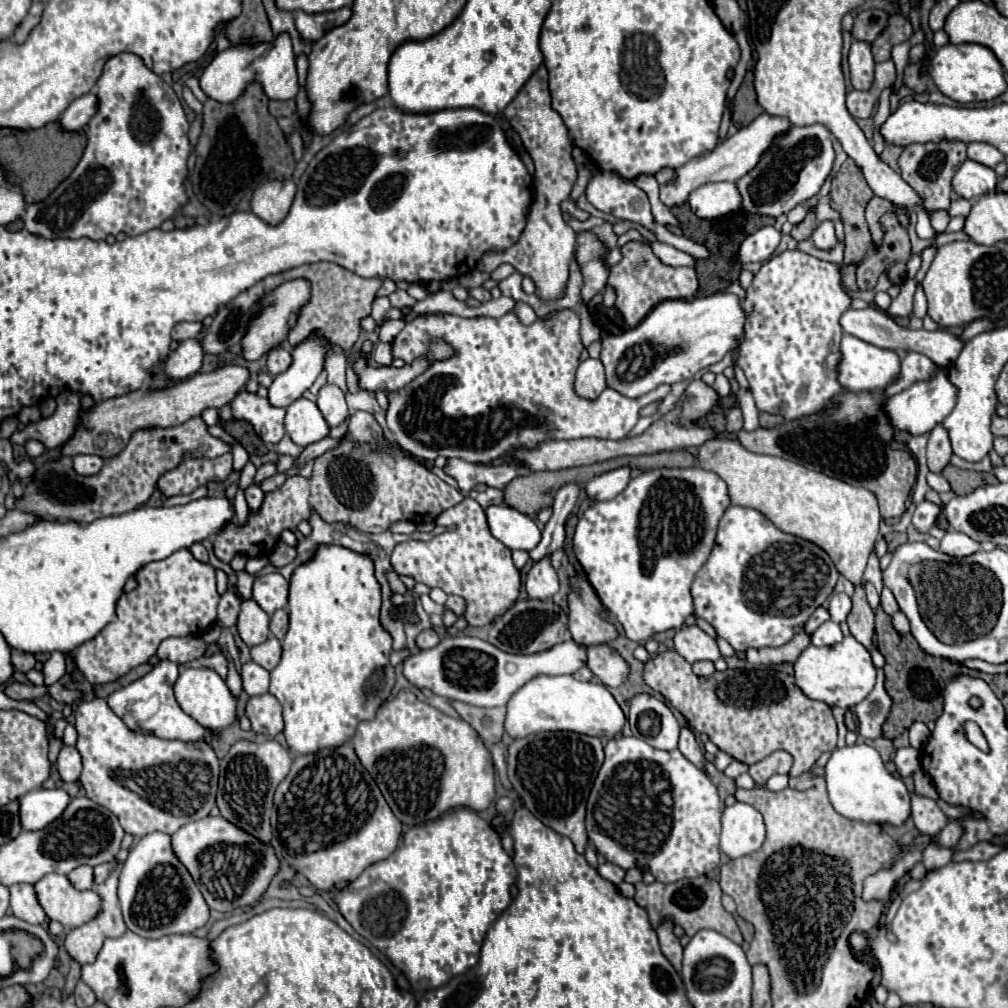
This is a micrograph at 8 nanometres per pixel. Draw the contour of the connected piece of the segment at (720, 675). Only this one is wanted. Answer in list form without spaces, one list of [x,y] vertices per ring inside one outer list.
[[[668,649],[646,661],[644,681],[654,691],[662,693],[664,699],[668,699],[686,717],[694,731],[706,733],[708,739],[718,745],[718,749],[746,765],[754,765],[770,753],[784,749],[794,757],[790,777],[798,777],[804,771],[810,771],[824,751],[836,749],[836,721],[832,715],[832,707],[806,697],[802,689],[794,683],[794,677],[790,677],[788,673],[776,669],[726,669],[702,679],[694,675],[692,665],[686,663],[684,657],[680,657],[674,649]]]

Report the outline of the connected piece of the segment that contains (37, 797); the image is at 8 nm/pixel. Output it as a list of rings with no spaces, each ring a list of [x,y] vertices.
[[[36,789],[20,797],[20,821],[26,831],[40,831],[68,807],[70,795],[64,789]]]

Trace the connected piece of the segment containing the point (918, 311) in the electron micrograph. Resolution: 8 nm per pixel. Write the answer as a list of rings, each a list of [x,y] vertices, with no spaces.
[[[918,285],[916,295],[914,295],[914,311],[912,311],[912,315],[918,317],[918,319],[926,317],[926,297],[924,297],[924,291],[922,291],[920,285]]]

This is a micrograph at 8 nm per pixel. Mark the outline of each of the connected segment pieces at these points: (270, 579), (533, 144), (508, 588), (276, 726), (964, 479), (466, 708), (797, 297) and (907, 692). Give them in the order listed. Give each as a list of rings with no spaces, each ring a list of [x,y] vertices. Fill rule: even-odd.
[[[280,573],[256,577],[252,599],[266,611],[266,615],[272,615],[288,603],[288,581]]]
[[[542,65],[520,89],[520,93],[504,109],[508,125],[520,135],[526,151],[534,161],[534,187],[536,201],[532,203],[526,229],[520,235],[520,241],[504,253],[486,253],[478,261],[478,269],[490,273],[494,263],[510,263],[518,273],[528,275],[536,283],[536,293],[542,299],[558,299],[568,281],[568,265],[576,247],[576,233],[562,219],[560,203],[570,199],[572,185],[576,181],[576,163],[572,159],[572,141],[568,137],[562,117],[550,105],[548,91],[548,73]]]
[[[466,497],[456,507],[450,507],[444,513],[440,513],[436,523],[456,523],[456,527],[452,531],[436,535],[428,543],[424,543],[424,541],[406,541],[406,543],[396,545],[396,549],[392,553],[392,567],[394,567],[394,571],[400,573],[400,575],[410,575],[418,583],[424,583],[428,587],[440,587],[446,593],[460,595],[466,601],[464,619],[468,621],[470,627],[490,625],[494,619],[502,617],[516,603],[516,599],[520,595],[520,587],[522,587],[520,571],[512,563],[510,549],[504,547],[498,539],[494,539],[490,535],[484,509],[474,499],[470,499],[470,497]]]
[[[270,693],[250,697],[248,705],[246,705],[246,715],[252,723],[254,733],[274,737],[284,729],[282,707],[280,707],[278,699],[274,699],[274,695],[270,695]]]
[[[948,465],[942,475],[948,479],[948,483],[952,485],[952,491],[956,495],[968,495],[970,491],[986,485],[986,479],[982,473],[976,473],[976,471],[962,471],[962,469],[956,469],[952,465]]]
[[[452,701],[452,707],[458,711],[458,715],[470,723],[478,735],[486,741],[486,745],[490,747],[492,743],[500,741],[502,733],[504,733],[504,717],[506,717],[506,707],[474,707],[468,703],[458,703]]]
[[[798,249],[784,251],[762,263],[742,303],[746,307],[746,339],[738,351],[738,365],[750,383],[758,411],[782,415],[786,421],[800,419],[802,415],[814,415],[814,411],[830,407],[830,399],[848,393],[838,383],[838,363],[842,361],[842,353],[838,351],[842,325],[838,319],[842,311],[850,309],[850,303],[852,297],[842,287],[842,265],[816,259]]]
[[[882,609],[876,611],[876,631],[890,631],[890,639],[882,639],[882,647],[880,653],[886,657],[886,691],[890,693],[894,705],[892,711],[884,723],[884,737],[894,739],[898,737],[904,729],[908,729],[914,721],[936,721],[942,715],[942,691],[946,687],[946,681],[950,677],[958,677],[958,675],[974,675],[978,679],[984,679],[986,683],[990,683],[992,691],[998,695],[998,675],[984,675],[980,671],[970,671],[966,667],[962,667],[960,663],[950,663],[942,657],[932,657],[926,655],[922,659],[918,659],[918,643],[912,635],[894,635],[894,627],[890,623],[890,615],[886,615]],[[904,655],[912,655],[908,657],[908,667],[906,663],[902,663]]]

